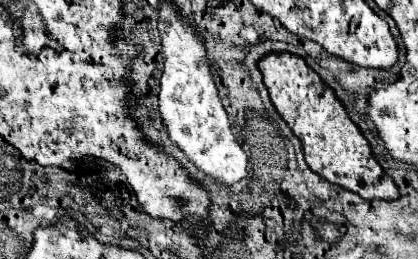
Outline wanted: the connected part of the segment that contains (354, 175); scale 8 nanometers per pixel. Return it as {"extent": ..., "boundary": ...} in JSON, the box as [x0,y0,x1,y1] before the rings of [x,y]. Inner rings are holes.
{"extent":[257,52,397,200],"boundary":[[[271,52],[263,56],[257,62],[257,66],[263,74],[263,82],[269,90],[273,106],[289,124],[293,134],[301,140],[305,160],[315,174],[319,174],[331,184],[337,184],[369,200],[397,198],[395,182],[383,172],[379,162],[373,158],[371,148],[359,132],[359,128],[349,120],[341,102],[325,86],[325,82],[305,64],[301,56],[289,52]]]}

